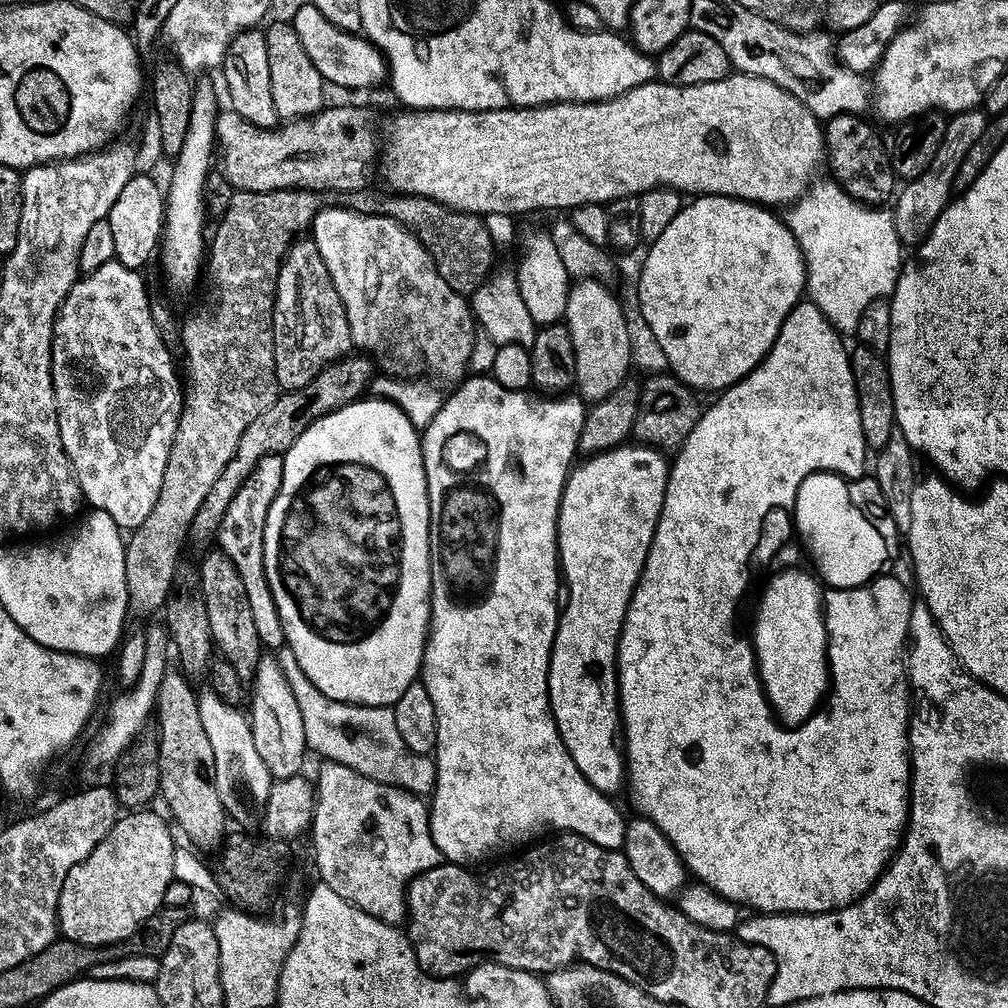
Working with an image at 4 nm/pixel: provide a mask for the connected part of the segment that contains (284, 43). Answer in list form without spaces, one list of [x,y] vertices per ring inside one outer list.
[[[280,20],[263,29],[266,38],[266,55],[270,58],[270,94],[274,98],[274,110],[281,121],[291,122],[316,115],[325,107],[326,81],[314,70],[301,39],[295,33],[292,22]]]

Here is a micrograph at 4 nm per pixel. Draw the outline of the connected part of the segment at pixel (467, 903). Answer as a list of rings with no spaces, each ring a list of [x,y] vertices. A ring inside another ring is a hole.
[[[572,832],[552,839],[529,847],[528,852],[512,862],[480,873],[463,865],[441,862],[415,876],[408,884],[406,935],[412,942],[420,969],[437,978],[456,978],[459,972],[466,972],[483,961],[551,974],[579,962],[584,957],[584,946],[588,946],[588,934],[594,934],[594,926],[590,924],[594,920],[594,912],[590,910],[592,878],[633,876],[634,870],[623,851],[604,849]]]

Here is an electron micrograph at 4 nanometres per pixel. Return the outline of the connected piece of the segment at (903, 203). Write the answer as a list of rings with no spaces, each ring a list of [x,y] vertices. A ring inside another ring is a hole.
[[[975,108],[968,111],[953,113],[945,123],[942,143],[934,156],[930,166],[918,176],[907,181],[899,191],[894,202],[893,215],[895,230],[903,245],[917,245],[926,237],[934,222],[944,212],[944,208],[951,203],[955,187],[958,167],[974,142],[982,136],[988,121],[987,113],[983,109]]]

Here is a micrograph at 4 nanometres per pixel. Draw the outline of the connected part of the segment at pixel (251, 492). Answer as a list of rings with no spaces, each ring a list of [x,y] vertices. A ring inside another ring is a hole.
[[[277,454],[262,458],[262,462],[258,462],[258,466],[250,474],[248,481],[238,490],[238,494],[234,494],[234,502],[226,510],[218,529],[219,551],[225,552],[234,562],[234,566],[242,578],[242,586],[246,586],[250,610],[254,614],[254,626],[258,626],[261,645],[268,650],[279,650],[286,644],[282,618],[274,606],[274,594],[270,590],[264,569],[266,518],[270,514],[270,506],[282,486],[283,469],[283,455]]]

